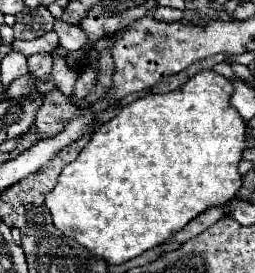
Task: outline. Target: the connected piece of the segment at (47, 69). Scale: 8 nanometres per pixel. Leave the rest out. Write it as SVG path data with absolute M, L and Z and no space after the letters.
M36 53L27 57L28 70L35 78L42 78L52 71L52 57L49 53Z

